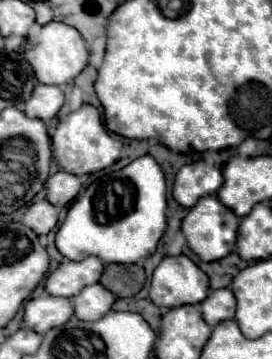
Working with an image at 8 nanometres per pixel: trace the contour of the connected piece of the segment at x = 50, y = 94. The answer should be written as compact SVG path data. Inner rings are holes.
M37 84L33 90L33 96L29 98L29 102L25 106L25 114L29 114L31 118L41 118L47 122L53 116L57 116L63 102L65 102L65 96L63 96L59 86Z

